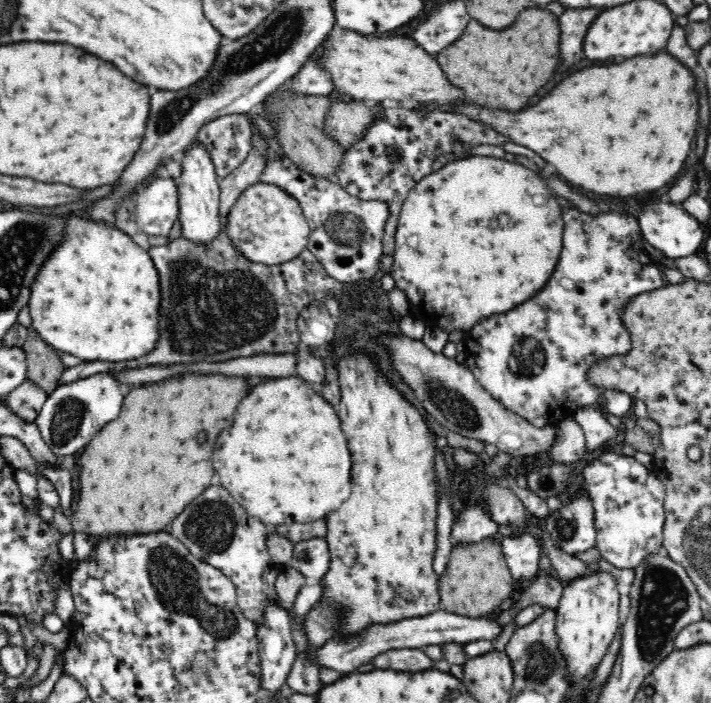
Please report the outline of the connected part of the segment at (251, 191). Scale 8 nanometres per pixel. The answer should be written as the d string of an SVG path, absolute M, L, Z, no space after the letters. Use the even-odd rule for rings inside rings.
M258 181L237 198L227 214L226 234L246 259L274 265L296 258L309 242L309 224L300 203L274 184Z

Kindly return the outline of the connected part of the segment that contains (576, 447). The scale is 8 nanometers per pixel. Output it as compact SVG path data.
M574 419L562 420L556 424L558 436L554 440L554 445L544 453L546 458L556 460L556 462L574 462L580 460L587 454L586 434L584 429Z

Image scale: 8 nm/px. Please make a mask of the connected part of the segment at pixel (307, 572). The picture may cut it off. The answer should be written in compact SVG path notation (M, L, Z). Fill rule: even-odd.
M325 537L311 538L296 543L288 563L311 583L320 583L329 571L331 556Z

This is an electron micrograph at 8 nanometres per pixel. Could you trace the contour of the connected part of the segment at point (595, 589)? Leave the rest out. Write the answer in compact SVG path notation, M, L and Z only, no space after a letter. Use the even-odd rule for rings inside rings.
M599 567L593 568L593 571L588 572L588 575L583 575L579 578L574 578L572 581L566 581L567 584L563 586L563 592L562 596L559 600L559 604L556 608L557 612L557 619L556 619L556 634L559 638L559 645L558 648L561 650L561 653L563 656L566 657L567 660L567 672L569 672L569 682L576 682L578 678L582 678L582 676L586 676L592 668L596 668L598 664L600 664L600 660L604 658L604 655L606 654L608 650L608 646L610 646L610 642L614 640L614 636L616 636L616 632L618 632L618 629L621 628L620 620L618 620L618 614L620 614L620 610L618 609L618 604L620 604L620 595L621 592L624 590L620 587L620 585L615 580L615 577L613 574L611 574L609 571L601 570Z

